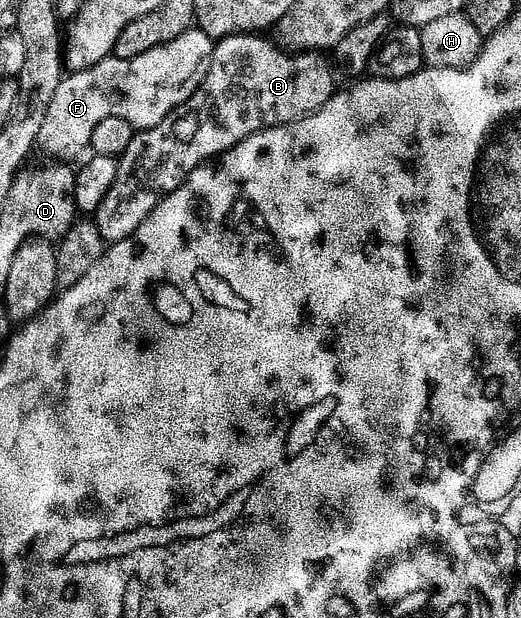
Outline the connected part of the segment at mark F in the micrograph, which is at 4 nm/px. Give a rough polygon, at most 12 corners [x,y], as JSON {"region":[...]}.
{"region":[[191,27],[61,80],[39,152],[72,159],[111,115],[156,128],[204,84],[215,46]]}

